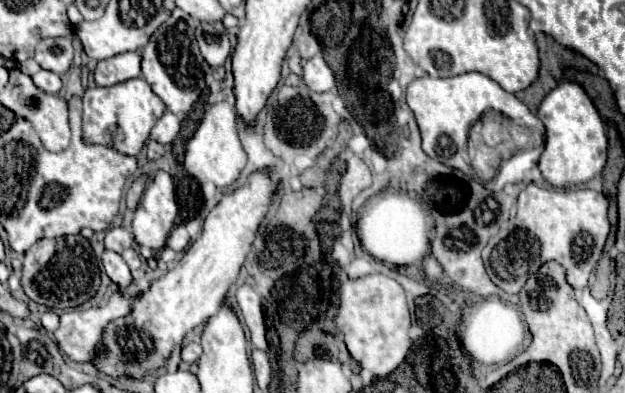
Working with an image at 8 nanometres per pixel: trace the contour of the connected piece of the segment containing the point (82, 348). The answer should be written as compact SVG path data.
M114 292L106 306L88 308L88 310L66 310L66 312L62 312L60 314L60 328L54 332L60 350L64 350L66 356L72 358L74 362L90 362L94 358L94 354L100 350L104 326L108 322L112 322L112 320L128 314L128 310L132 308L134 300L136 298L126 298L122 292Z

